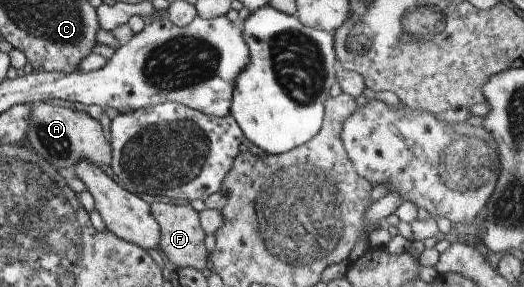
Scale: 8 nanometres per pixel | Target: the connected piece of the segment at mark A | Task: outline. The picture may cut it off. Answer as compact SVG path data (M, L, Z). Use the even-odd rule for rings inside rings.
M33 102L29 109L24 143L52 165L52 168L58 171L72 167L79 160L87 160L96 165L111 163L108 135L103 133L99 123L86 112L72 111L60 105L44 102Z

